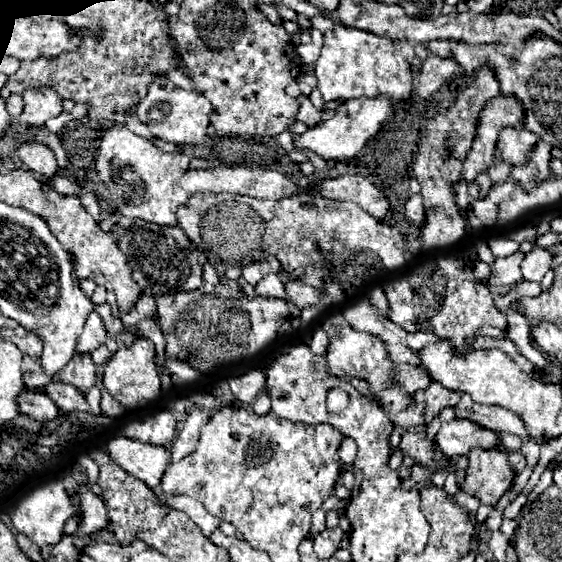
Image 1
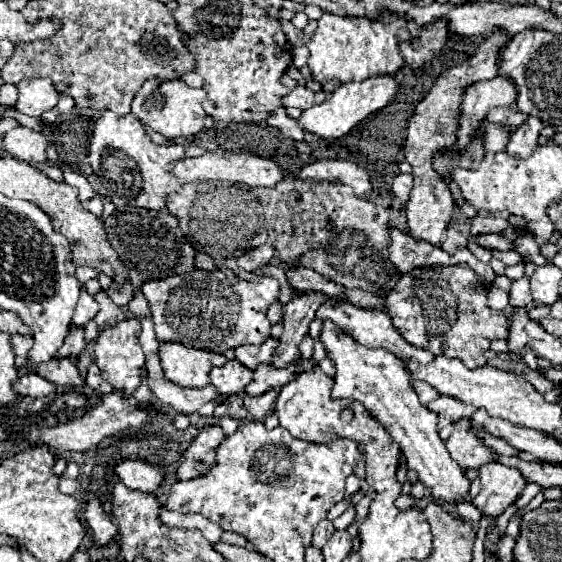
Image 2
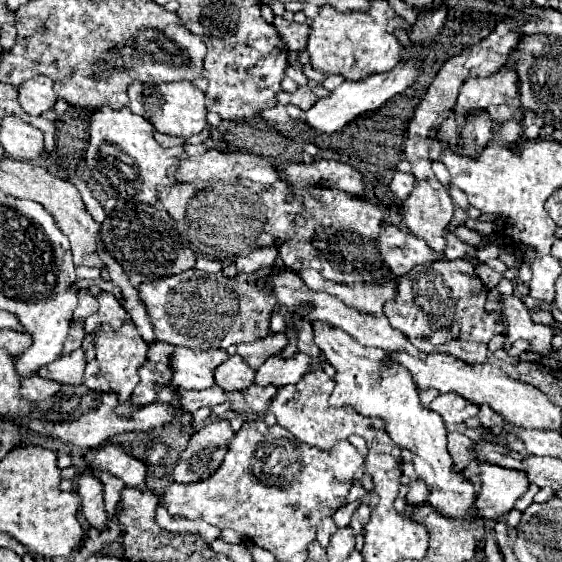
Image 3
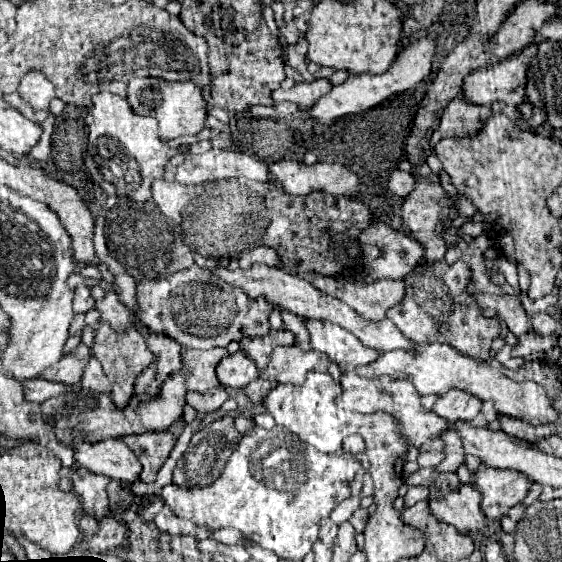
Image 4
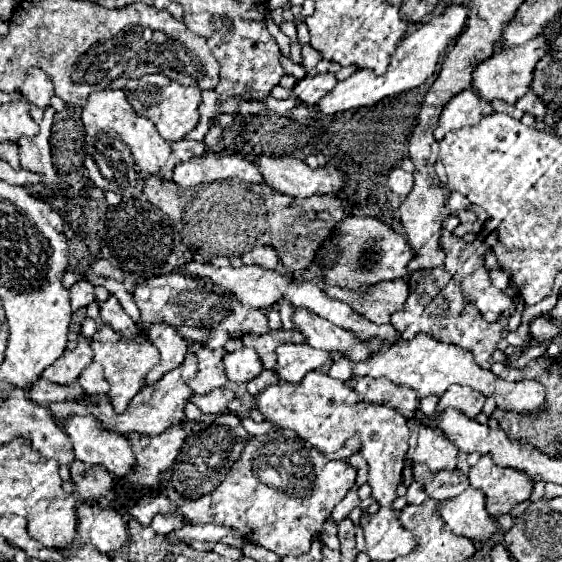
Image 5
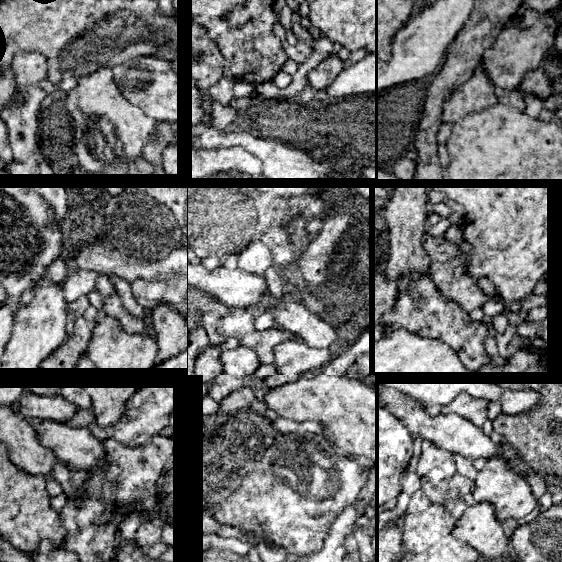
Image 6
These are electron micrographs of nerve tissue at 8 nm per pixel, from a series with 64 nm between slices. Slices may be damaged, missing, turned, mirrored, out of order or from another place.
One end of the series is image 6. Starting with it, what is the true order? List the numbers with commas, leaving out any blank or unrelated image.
6, 5, 4, 3, 2, 1

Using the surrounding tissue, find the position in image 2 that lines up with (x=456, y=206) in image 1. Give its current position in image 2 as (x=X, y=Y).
(x=445, y=185)

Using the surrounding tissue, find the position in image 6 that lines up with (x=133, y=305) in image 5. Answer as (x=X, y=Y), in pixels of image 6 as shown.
(x=132, y=298)

